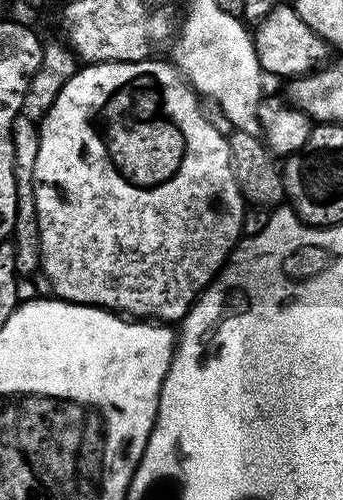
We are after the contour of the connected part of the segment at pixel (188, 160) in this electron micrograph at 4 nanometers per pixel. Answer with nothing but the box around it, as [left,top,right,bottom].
[34,57,244,325]

